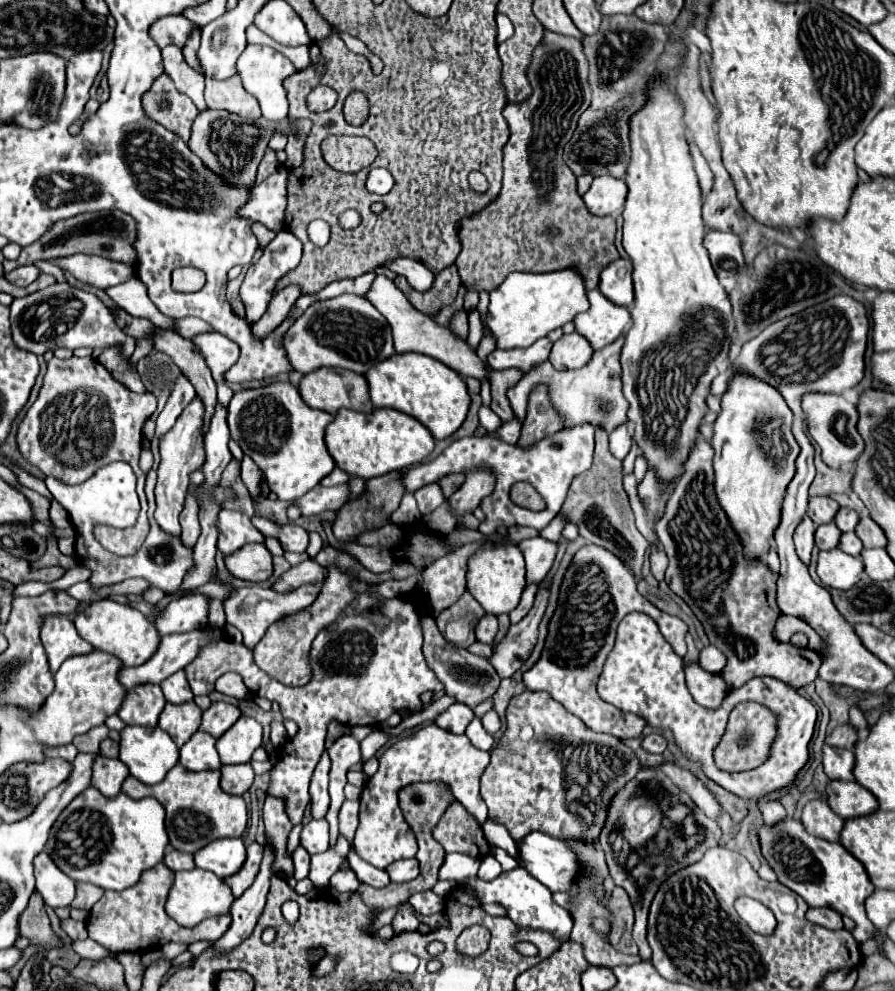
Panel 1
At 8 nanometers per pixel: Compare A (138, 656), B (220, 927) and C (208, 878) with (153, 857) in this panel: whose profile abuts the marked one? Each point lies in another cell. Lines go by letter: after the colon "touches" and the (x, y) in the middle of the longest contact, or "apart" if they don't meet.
A: apart
B: touches (136, 883)
C: apart

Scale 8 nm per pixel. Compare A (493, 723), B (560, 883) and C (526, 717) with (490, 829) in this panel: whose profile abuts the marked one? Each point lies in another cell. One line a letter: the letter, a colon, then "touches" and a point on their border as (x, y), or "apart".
A: apart
B: touches (517, 849)
C: touches (503, 827)

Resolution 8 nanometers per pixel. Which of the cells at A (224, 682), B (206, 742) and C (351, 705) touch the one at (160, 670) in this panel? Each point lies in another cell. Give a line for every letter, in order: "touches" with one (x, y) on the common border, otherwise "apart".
A: apart
B: apart
C: touches (201, 647)

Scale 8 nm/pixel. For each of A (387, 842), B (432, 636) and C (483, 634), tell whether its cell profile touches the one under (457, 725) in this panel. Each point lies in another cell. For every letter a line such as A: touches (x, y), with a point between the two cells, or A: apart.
A: touches (447, 730)
B: touches (465, 704)
C: apart

